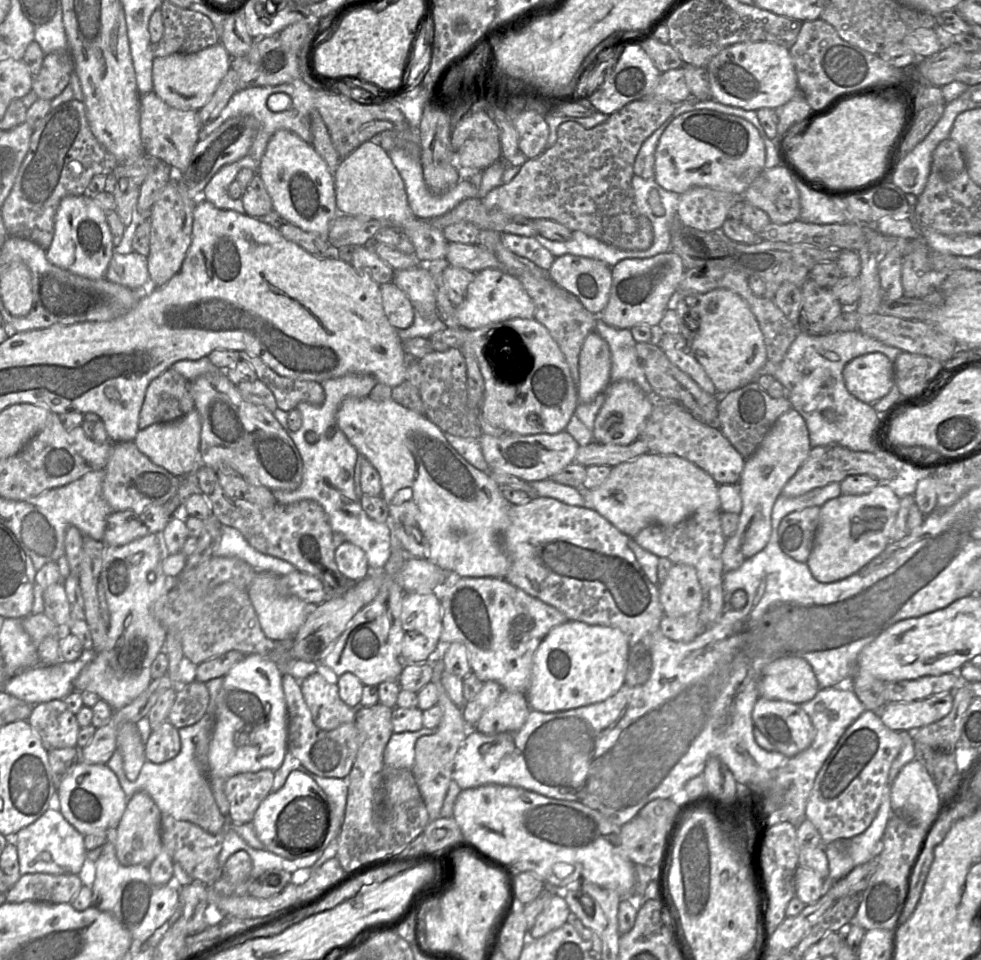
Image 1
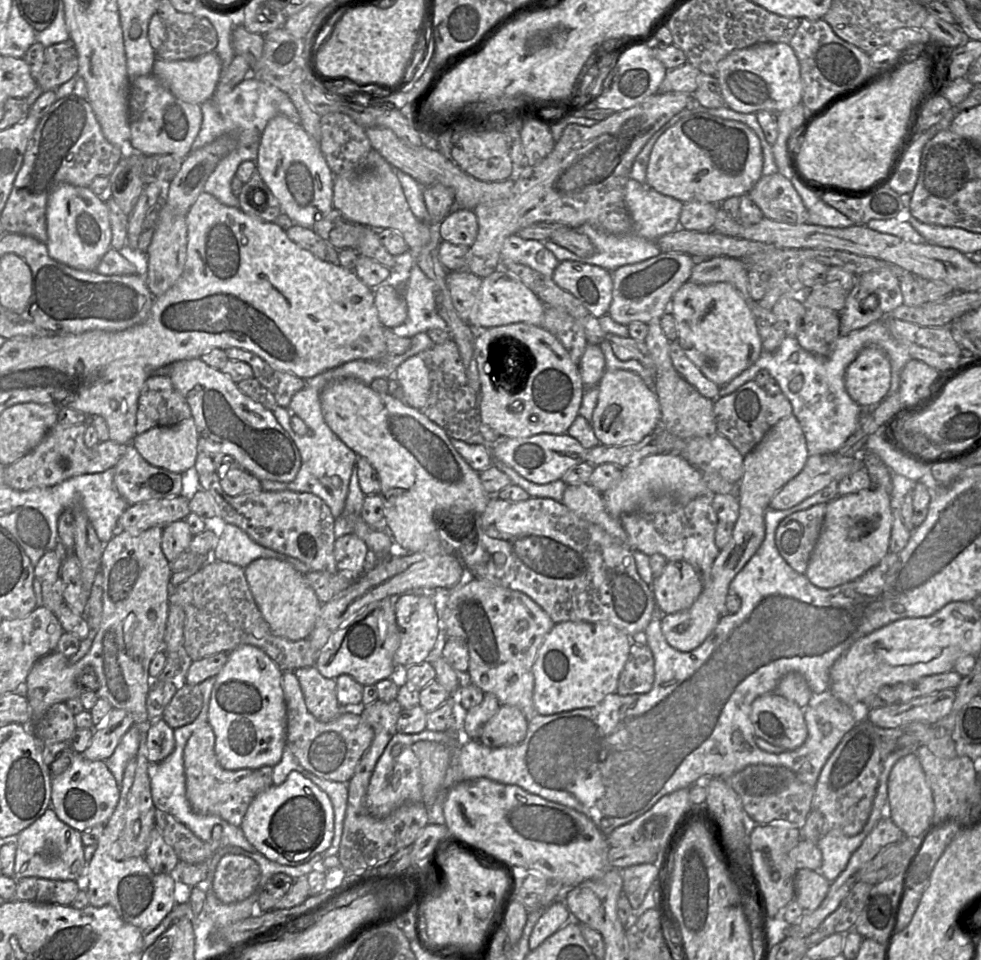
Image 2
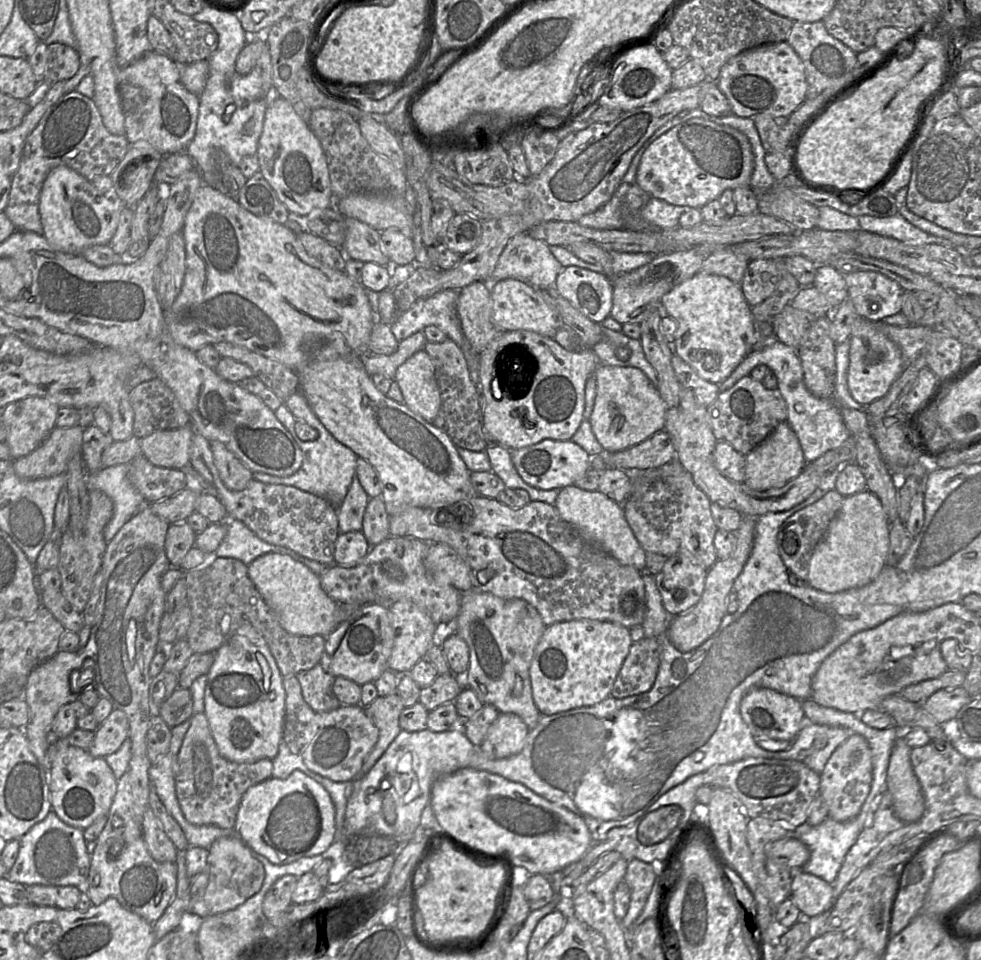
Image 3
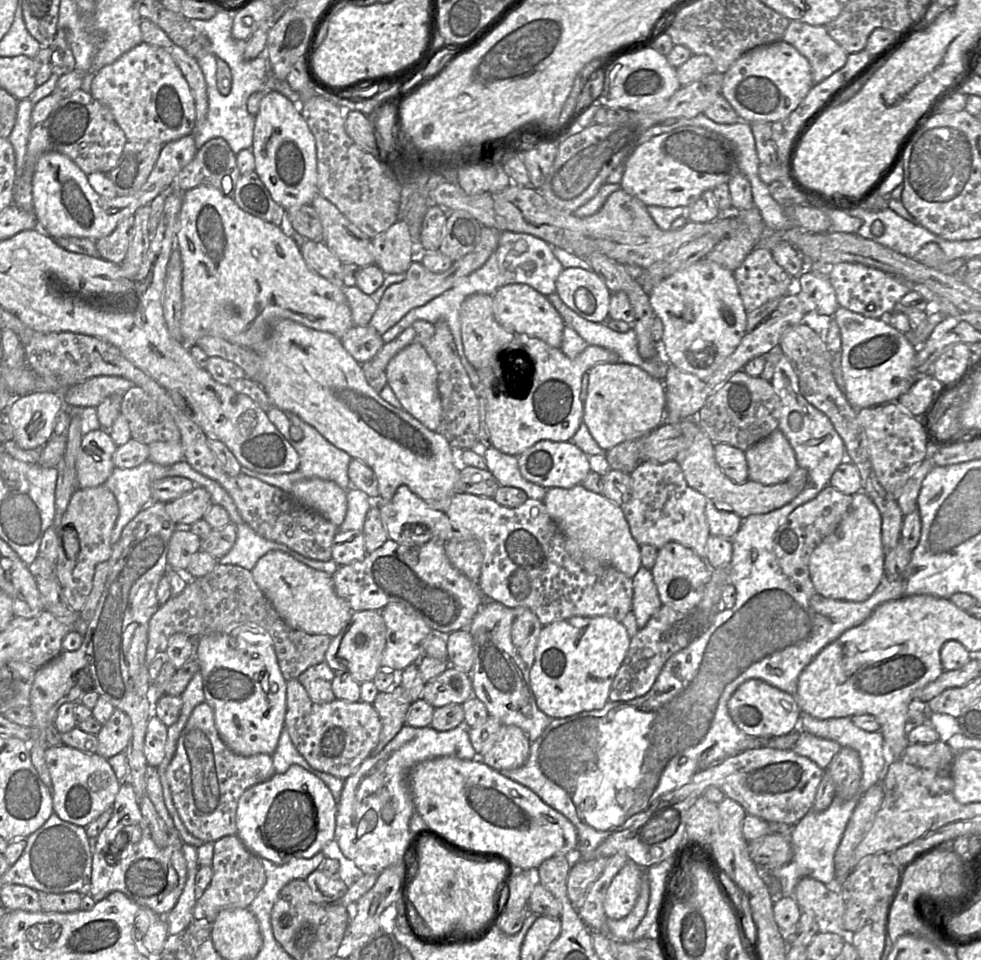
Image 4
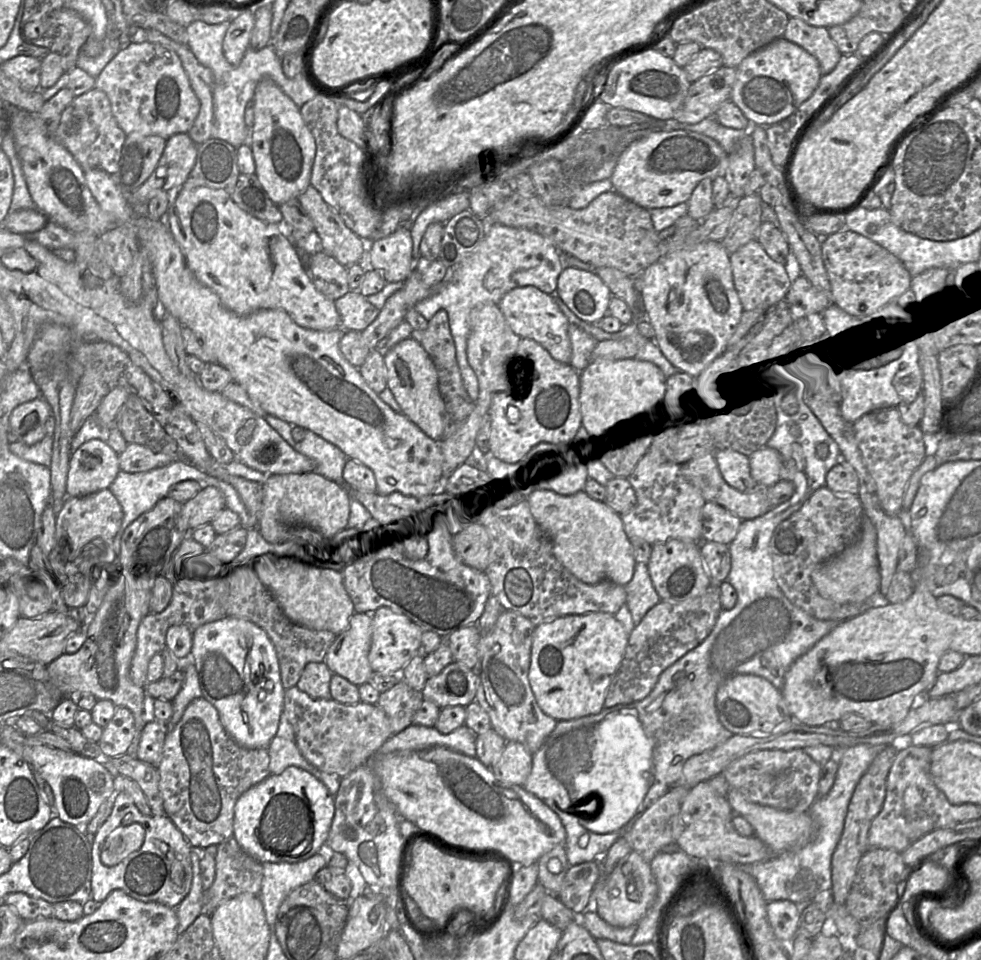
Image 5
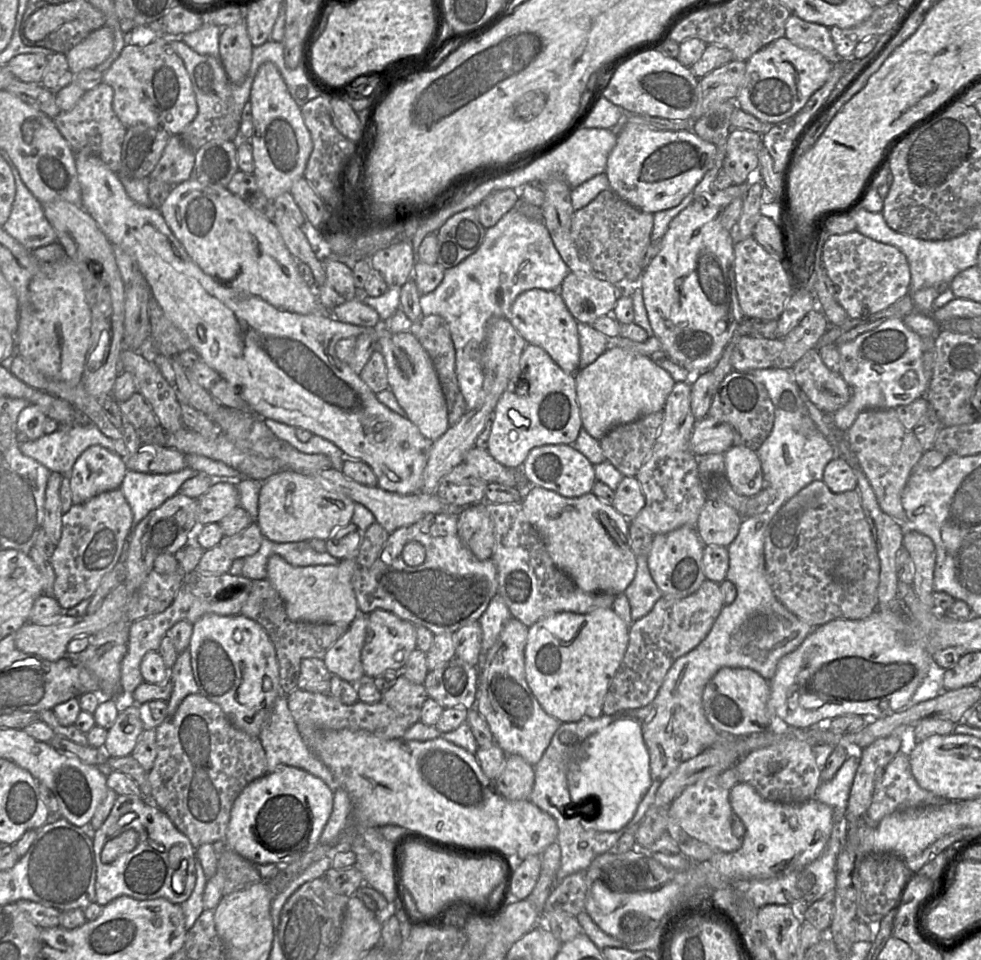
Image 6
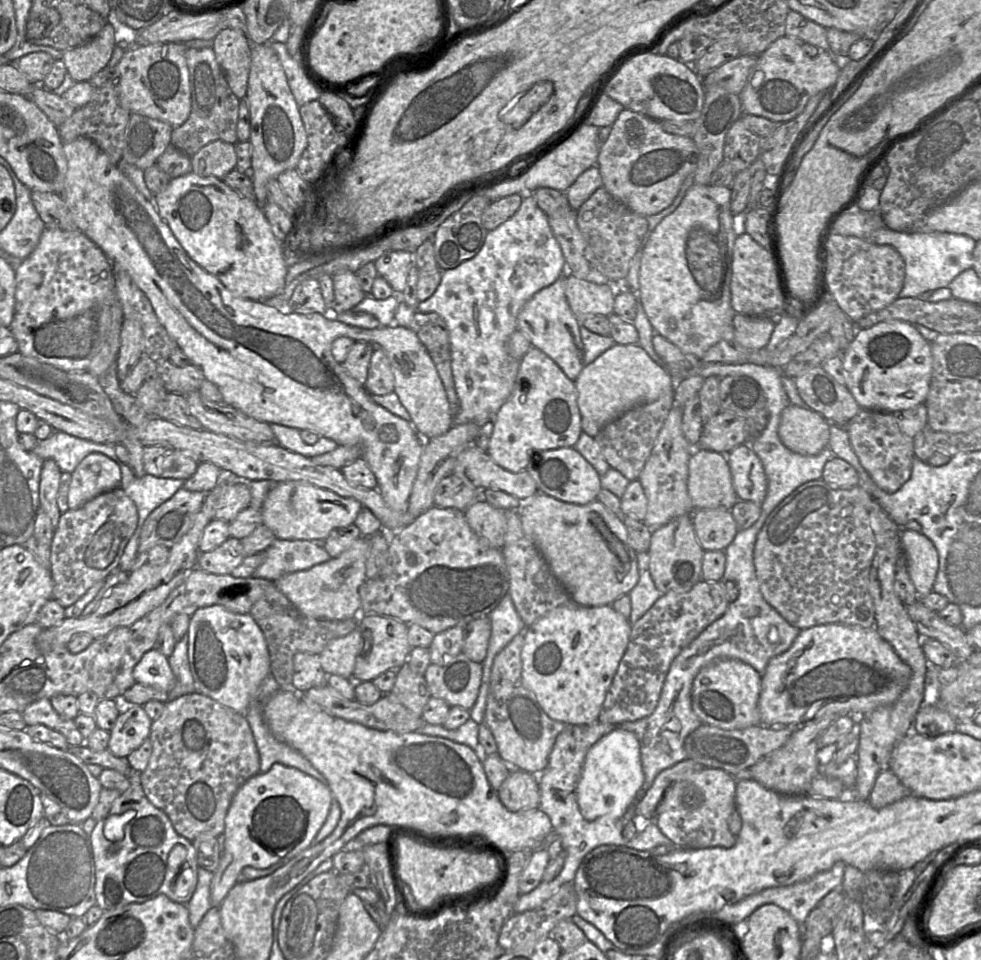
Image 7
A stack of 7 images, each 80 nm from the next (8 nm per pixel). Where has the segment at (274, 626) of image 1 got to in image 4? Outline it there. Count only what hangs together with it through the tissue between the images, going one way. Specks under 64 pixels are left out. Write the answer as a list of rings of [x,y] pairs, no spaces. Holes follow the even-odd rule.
[[[269,551],[258,560],[251,573],[255,583],[278,615],[289,627],[295,630],[311,635],[327,635],[334,638],[350,622],[353,611],[349,603],[337,595],[333,577],[326,572],[308,567],[282,551]]]

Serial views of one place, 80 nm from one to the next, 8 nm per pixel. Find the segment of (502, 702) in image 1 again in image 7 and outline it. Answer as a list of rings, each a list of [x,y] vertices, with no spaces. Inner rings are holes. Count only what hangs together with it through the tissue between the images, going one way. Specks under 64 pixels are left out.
[[[511,768],[509,776],[497,791],[503,806],[511,812],[539,808],[538,775]]]

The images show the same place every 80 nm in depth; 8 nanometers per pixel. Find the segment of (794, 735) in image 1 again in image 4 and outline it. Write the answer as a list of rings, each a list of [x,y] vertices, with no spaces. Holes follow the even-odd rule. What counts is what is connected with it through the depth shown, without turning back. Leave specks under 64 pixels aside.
[[[760,679],[743,682],[730,697],[727,707],[733,722],[750,737],[778,737],[799,728],[801,710],[795,697]]]

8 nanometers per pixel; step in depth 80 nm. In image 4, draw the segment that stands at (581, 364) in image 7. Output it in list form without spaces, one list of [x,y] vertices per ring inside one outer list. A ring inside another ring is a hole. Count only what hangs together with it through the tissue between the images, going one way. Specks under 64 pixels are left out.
[[[514,283],[499,288],[492,297],[494,316],[502,327],[515,334],[527,334],[538,338],[551,347],[561,348],[566,324],[548,296],[527,284]]]

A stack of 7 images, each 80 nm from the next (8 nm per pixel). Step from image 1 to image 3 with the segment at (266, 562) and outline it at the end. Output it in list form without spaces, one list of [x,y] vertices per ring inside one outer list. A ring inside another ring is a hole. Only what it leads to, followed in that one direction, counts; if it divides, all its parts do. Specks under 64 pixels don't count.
[[[228,520],[224,523],[227,525],[227,534],[214,553],[215,557],[236,559],[248,566],[262,555],[278,553],[291,556],[294,560],[304,564],[317,575],[321,575],[330,567],[304,558],[289,548],[272,545],[261,540],[239,520]]]

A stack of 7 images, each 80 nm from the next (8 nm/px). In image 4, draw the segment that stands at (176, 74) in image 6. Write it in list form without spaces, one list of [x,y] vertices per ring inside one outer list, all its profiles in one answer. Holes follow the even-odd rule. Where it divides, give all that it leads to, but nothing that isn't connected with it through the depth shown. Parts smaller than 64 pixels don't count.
[[[142,42],[94,74],[91,95],[108,107],[127,140],[166,144],[191,135],[196,118],[191,89],[164,48]]]

